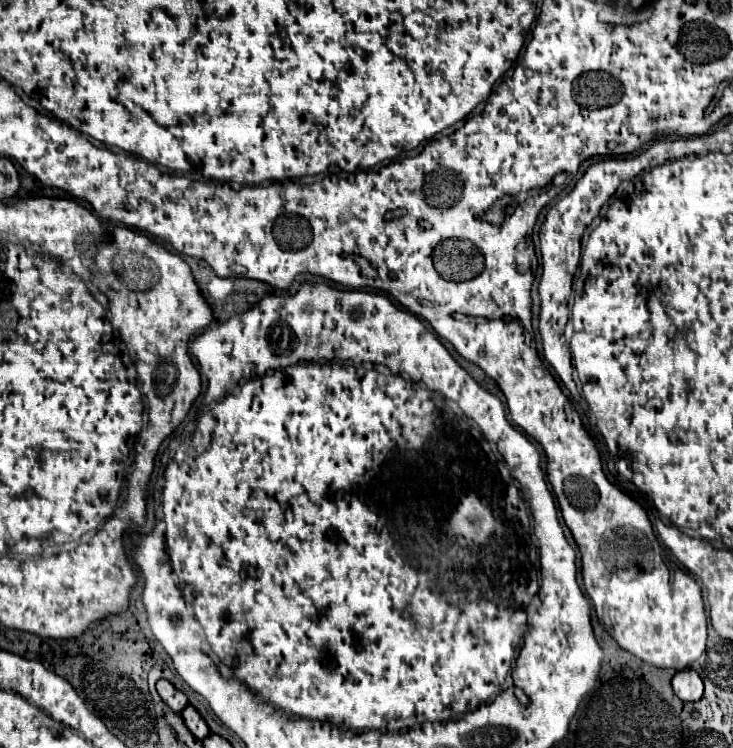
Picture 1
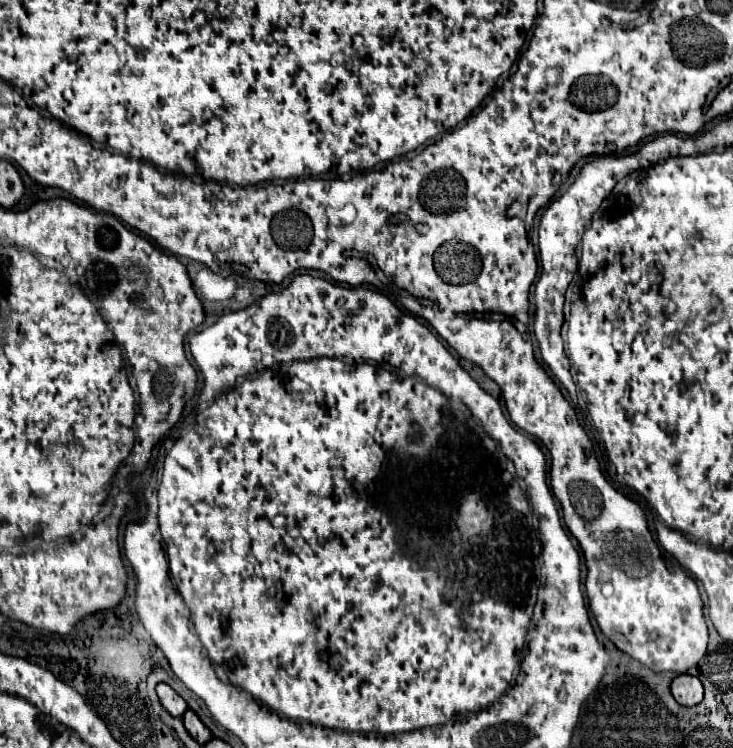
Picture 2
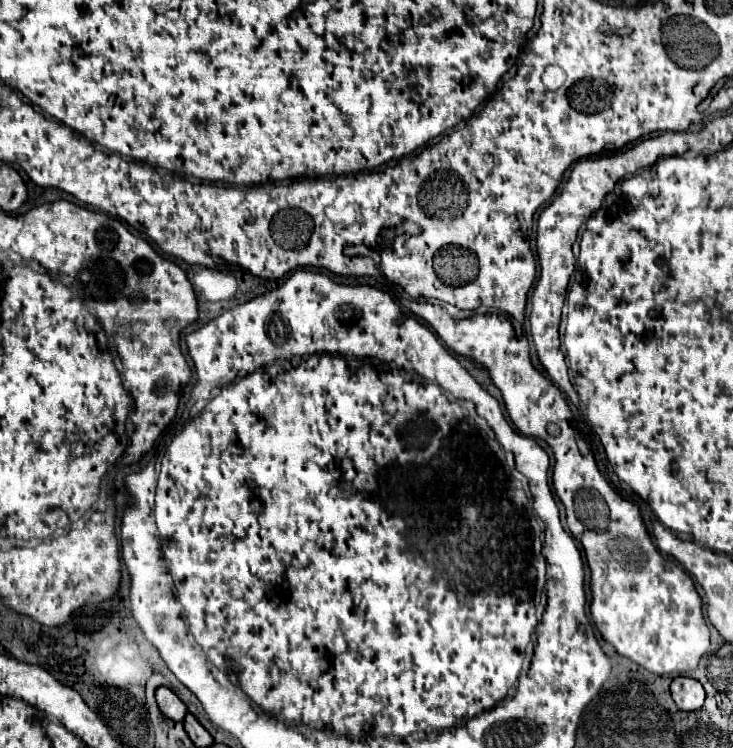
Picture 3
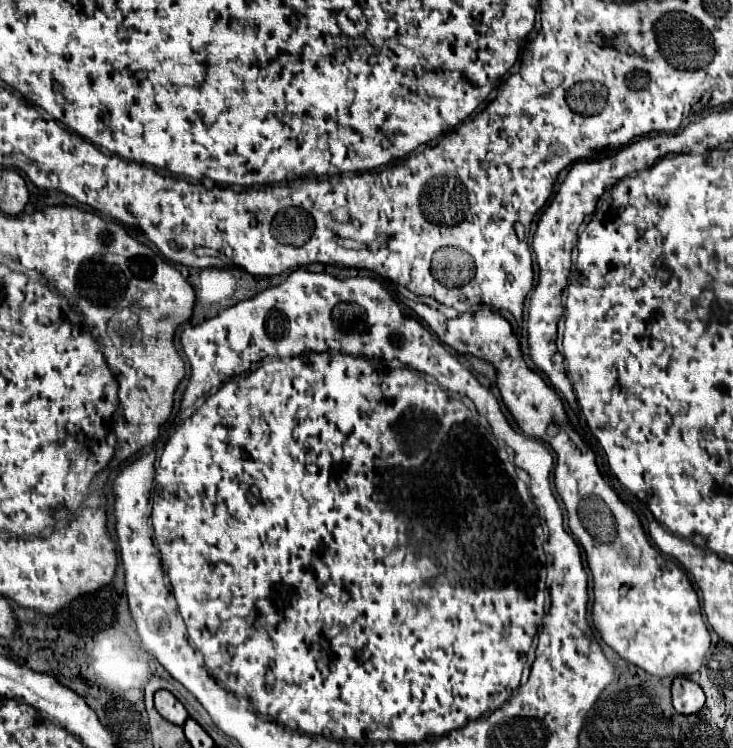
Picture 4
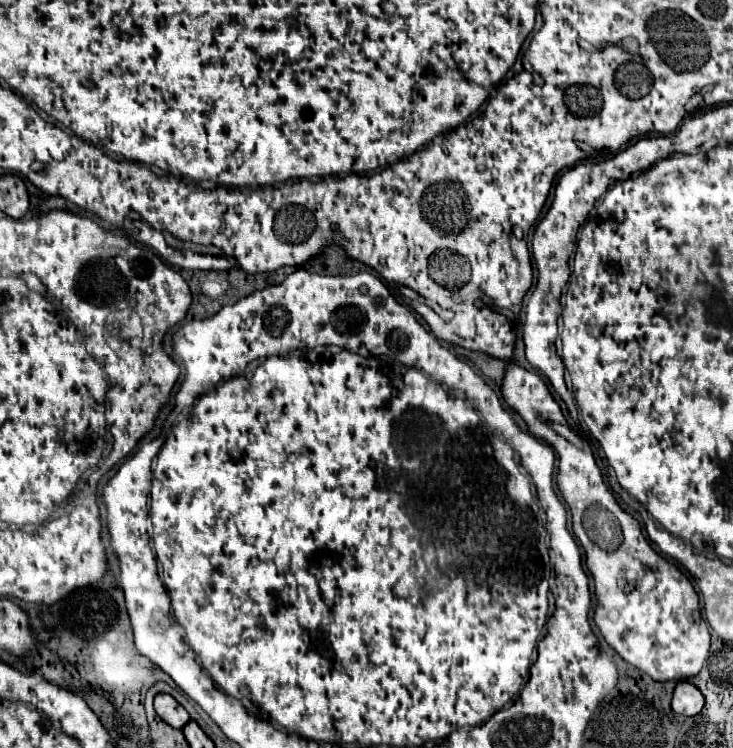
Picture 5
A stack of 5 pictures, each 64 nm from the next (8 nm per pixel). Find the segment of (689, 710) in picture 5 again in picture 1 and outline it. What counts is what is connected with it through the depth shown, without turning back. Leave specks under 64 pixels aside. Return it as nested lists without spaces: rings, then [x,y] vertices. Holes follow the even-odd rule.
[[[684,668],[684,670],[676,672],[676,676],[672,678],[672,688],[674,688],[676,696],[684,702],[700,700],[702,692],[704,692],[702,678],[698,676],[698,672],[694,668]]]

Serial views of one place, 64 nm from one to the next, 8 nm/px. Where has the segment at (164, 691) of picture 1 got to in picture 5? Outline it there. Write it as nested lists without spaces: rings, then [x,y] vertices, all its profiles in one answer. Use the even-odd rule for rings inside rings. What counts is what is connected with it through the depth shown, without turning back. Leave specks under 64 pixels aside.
[[[156,694],[154,708],[156,708],[156,714],[174,728],[184,728],[184,724],[190,720],[184,706],[180,706],[170,694]]]

